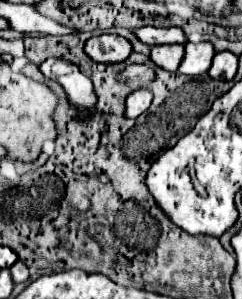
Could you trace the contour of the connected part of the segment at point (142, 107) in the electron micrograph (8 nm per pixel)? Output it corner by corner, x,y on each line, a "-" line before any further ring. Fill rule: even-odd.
138,89
128,95
126,99
126,115
128,117
140,117
152,103
152,91
150,89

